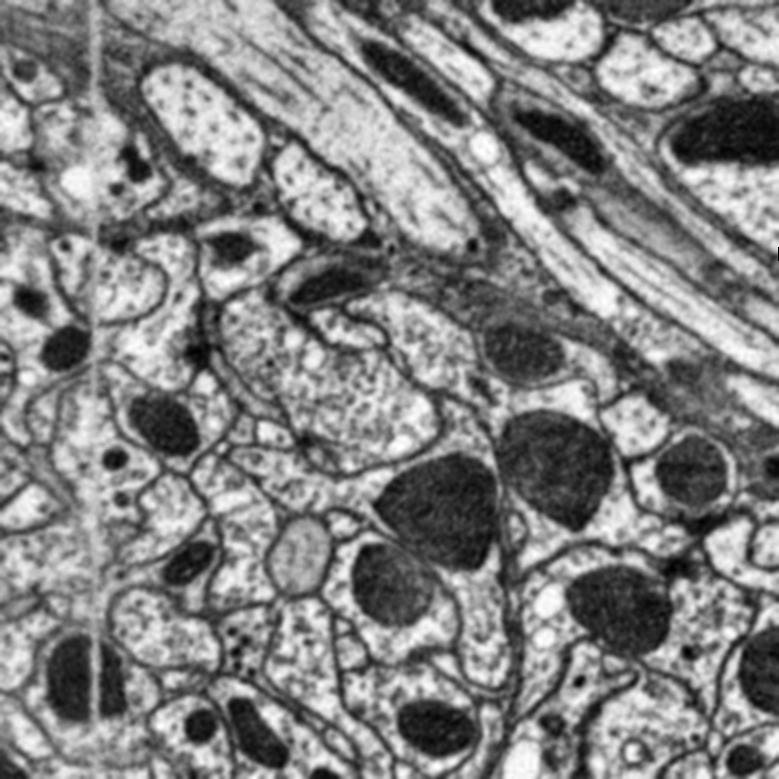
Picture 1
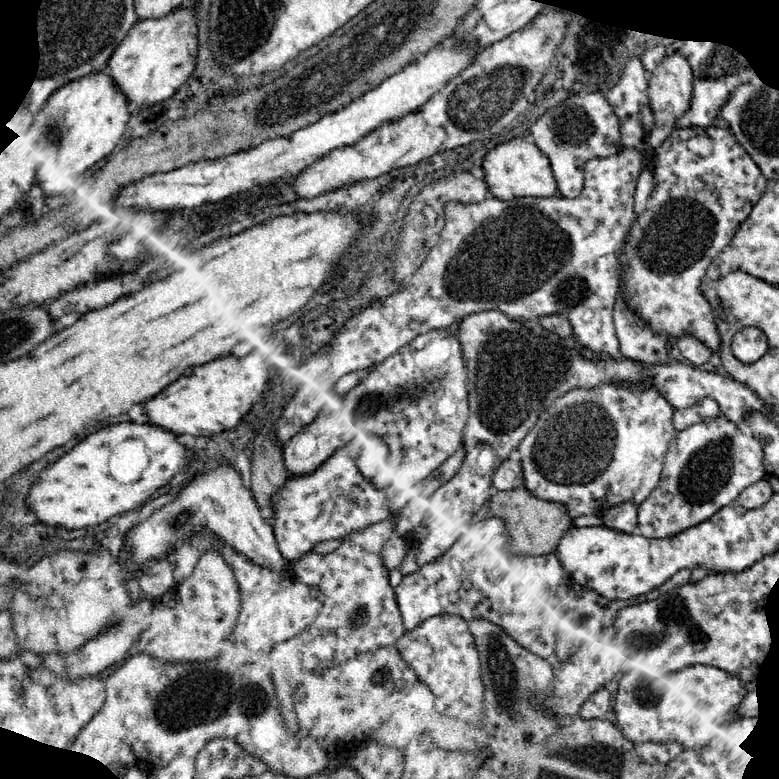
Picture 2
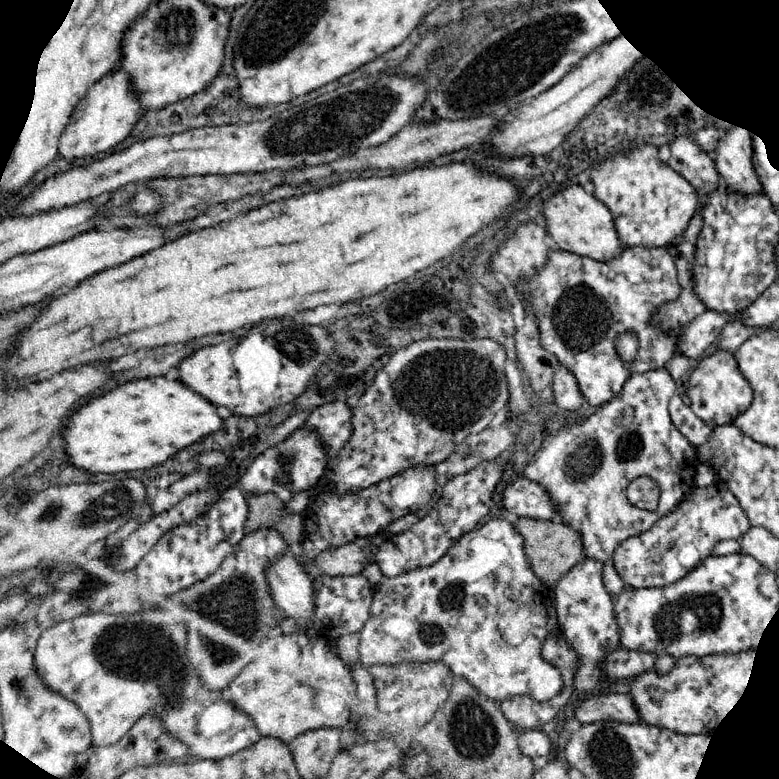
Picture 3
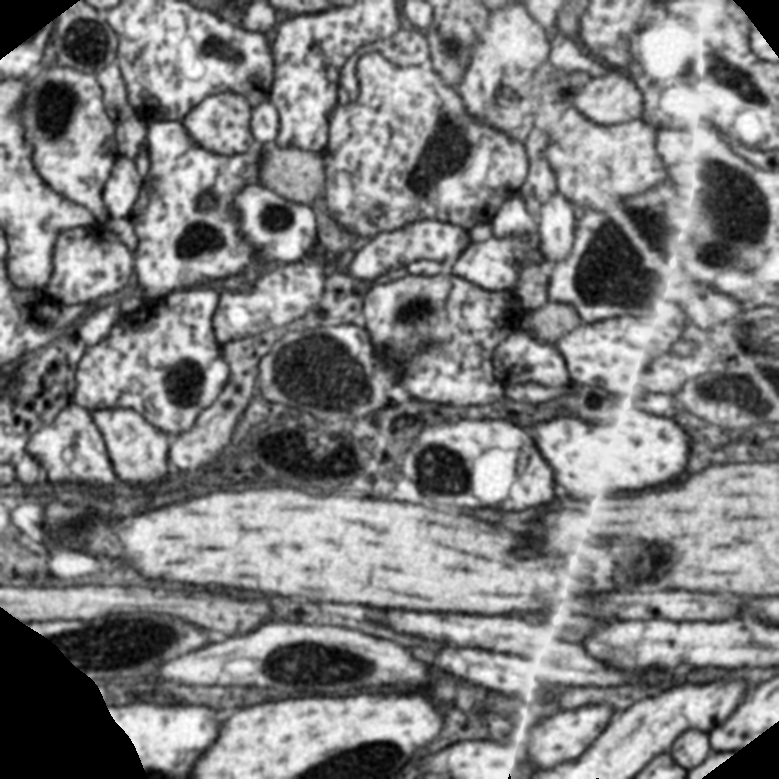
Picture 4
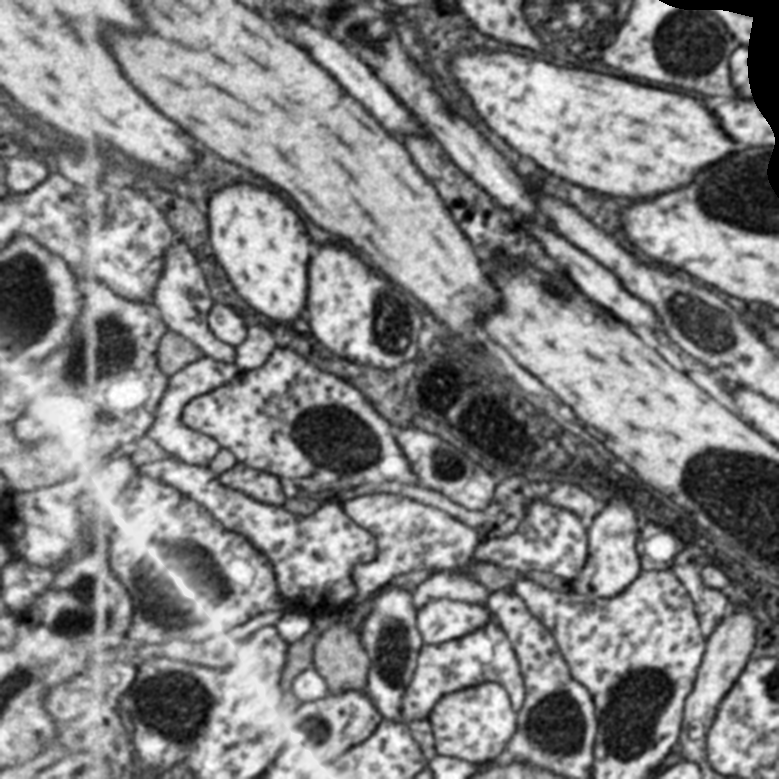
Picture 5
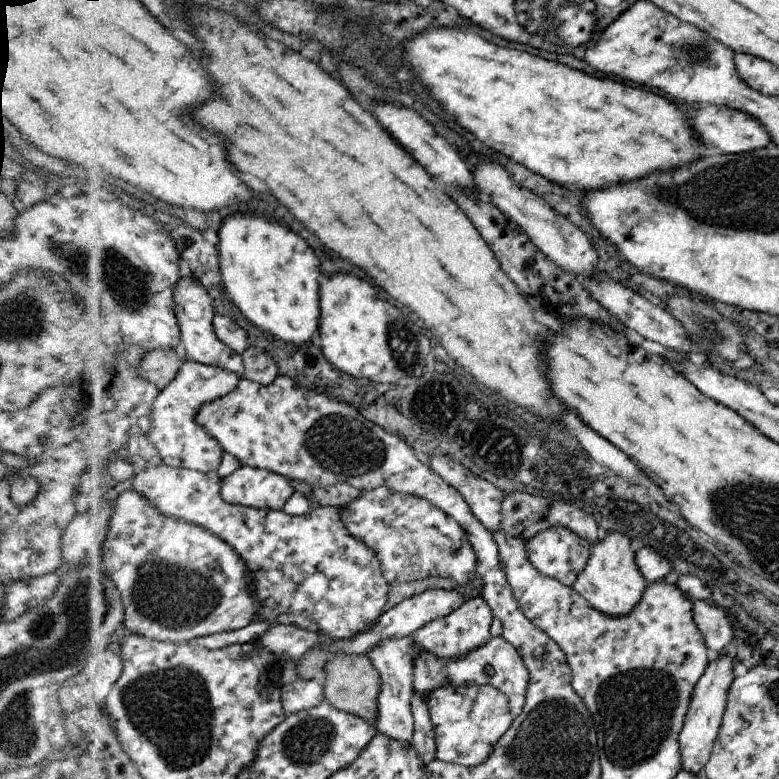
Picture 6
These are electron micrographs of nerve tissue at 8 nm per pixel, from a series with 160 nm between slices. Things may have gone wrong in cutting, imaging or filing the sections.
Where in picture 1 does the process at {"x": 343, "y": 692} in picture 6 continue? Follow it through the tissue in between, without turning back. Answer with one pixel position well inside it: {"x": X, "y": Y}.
{"x": 300, "y": 564}

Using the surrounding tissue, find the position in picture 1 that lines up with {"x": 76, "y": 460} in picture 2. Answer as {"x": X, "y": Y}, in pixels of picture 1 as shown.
{"x": 219, "y": 113}

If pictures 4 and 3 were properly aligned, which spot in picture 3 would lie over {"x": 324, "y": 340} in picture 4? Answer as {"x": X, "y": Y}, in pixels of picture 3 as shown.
{"x": 471, "y": 416}

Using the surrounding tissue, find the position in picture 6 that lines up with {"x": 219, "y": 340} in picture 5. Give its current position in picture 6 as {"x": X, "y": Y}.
{"x": 223, "y": 345}

